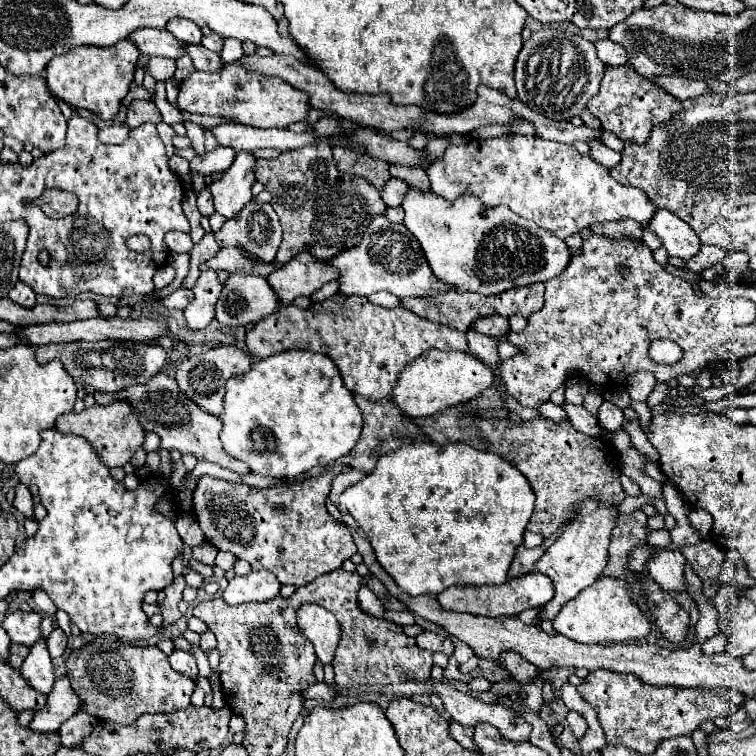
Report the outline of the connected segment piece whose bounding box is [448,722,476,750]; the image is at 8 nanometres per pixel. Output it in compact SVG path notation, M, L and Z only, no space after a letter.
M448 722L448 732L450 732L450 736L456 740L456 742L460 742L464 748L468 748L468 750L476 750L476 746L472 744L472 728L464 728L462 724L456 724L456 722Z

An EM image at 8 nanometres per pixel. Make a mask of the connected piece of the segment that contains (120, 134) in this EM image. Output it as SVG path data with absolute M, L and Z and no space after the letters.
M116 122L116 124L106 126L104 130L100 130L98 140L102 144L120 144L120 142L124 142L128 138L128 132L130 130L128 130L128 126L124 122Z

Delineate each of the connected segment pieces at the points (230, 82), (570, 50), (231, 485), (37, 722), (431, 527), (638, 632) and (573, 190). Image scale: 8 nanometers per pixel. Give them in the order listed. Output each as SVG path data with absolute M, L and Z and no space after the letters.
M240 62L224 64L218 72L194 70L186 80L180 82L176 106L192 114L210 114L226 118L234 124L250 128L288 128L294 122L306 118L310 104L304 92L292 88L288 82L276 76L256 74L246 70Z
M554 28L534 32L530 40L524 42L516 60L514 80L518 100L546 118L568 122L586 108L592 96L598 94L604 68L606 66L596 56L594 44L582 36Z
M340 464L316 478L268 488L250 488L242 482L202 476L194 490L194 514L206 540L218 550L248 560L252 570L274 572L280 584L306 586L356 554L352 532L326 510L332 480L346 470L350 466Z
M58 678L54 682L52 692L48 694L48 702L40 712L34 712L32 722L28 724L34 732L58 732L58 728L80 708L80 698L72 692L70 680Z
M426 442L402 446L400 450L382 456L372 474L368 474L364 480L360 480L358 484L354 484L342 492L340 502L348 508L348 512L360 524L360 530L370 540L370 544L378 556L378 562L394 578L394 582L410 596L440 594L442 590L446 590L450 586L484 586L484 584L506 582L510 562L516 554L516 548L522 544L522 534L526 530L526 524L528 524L532 508L534 508L534 496L532 496L532 488L528 488L528 480L524 480L524 476L520 476L520 472L516 472L516 468L512 468L512 464L508 464L506 460L500 460L500 456L494 456L490 452L480 452L468 444L438 446L438 444L426 444Z
M598 578L590 588L570 600L552 624L558 634L582 644L620 644L644 638L650 632L648 616L630 600L626 584L616 578Z
M502 134L486 140L470 140L462 146L448 146L444 156L438 158L426 170L430 190L446 200L456 200L464 194L474 194L486 206L508 206L518 216L534 220L540 228L554 232L560 240L578 234L582 228L590 228L594 222L616 222L632 218L646 228L658 210L648 196L632 186L624 186L610 176L610 170L594 162L590 156L582 156L574 146L540 140L538 136Z

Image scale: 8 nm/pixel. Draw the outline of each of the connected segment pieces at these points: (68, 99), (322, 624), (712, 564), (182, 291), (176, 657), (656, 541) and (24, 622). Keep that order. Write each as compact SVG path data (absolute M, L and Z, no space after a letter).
M122 40L114 46L108 48L98 48L98 46L76 46L72 50L68 50L66 54L54 56L48 66L46 66L46 84L48 84L48 92L56 98L66 102L68 106L72 106L74 110L90 110L94 112L98 118L102 120L112 120L122 104L122 98L128 94L130 90L130 82L134 80L134 70L136 70L136 60L138 60L140 52L138 48L130 42L130 40Z
M306 604L298 612L298 628L314 644L316 656L324 664L330 664L340 642L340 624L334 614L326 608Z
M702 540L694 546L682 546L678 548L678 552L684 554L684 558L688 560L688 564L702 582L722 586L718 574L720 574L720 556L724 556L724 552L712 540Z
M178 288L178 290L172 292L170 296L166 296L166 298L162 300L162 304L164 304L166 308L184 310L184 308L190 304L190 300L192 300L192 292L186 290L186 288Z
M176 648L176 650L170 654L170 666L172 666L176 672L180 672L182 676L188 676L188 678L192 678L192 680L198 678L196 660L194 660L194 656L192 656L190 652L186 652L186 650Z
M654 530L648 534L648 542L652 546L658 546L662 550L676 550L676 546L672 544L672 538L670 538L670 532L668 530Z
M10 612L6 614L2 626L6 634L10 636L12 644L20 644L26 648L32 648L34 642L40 638L40 620L42 616L38 612Z

